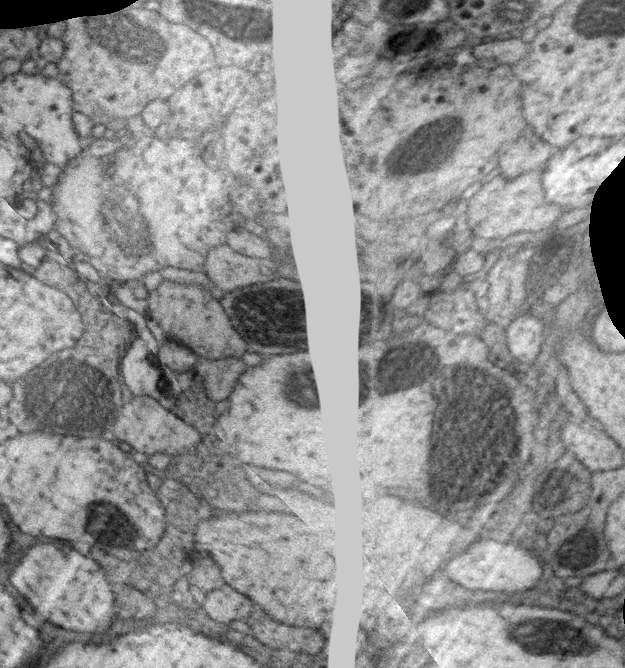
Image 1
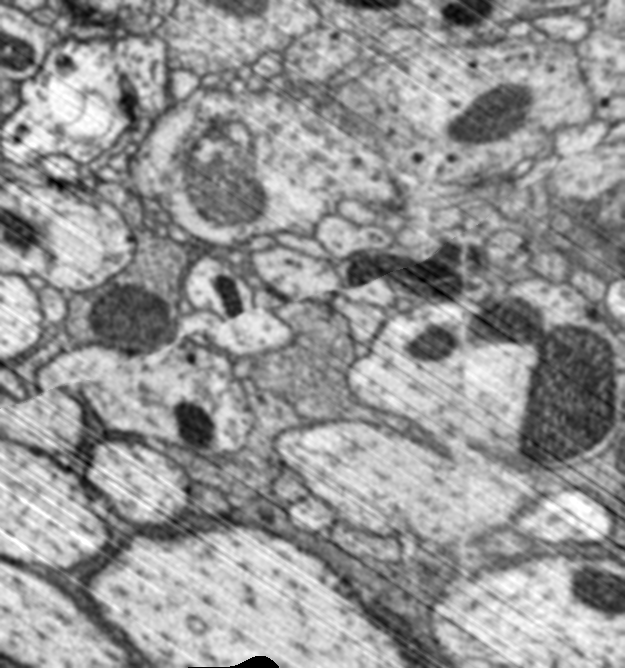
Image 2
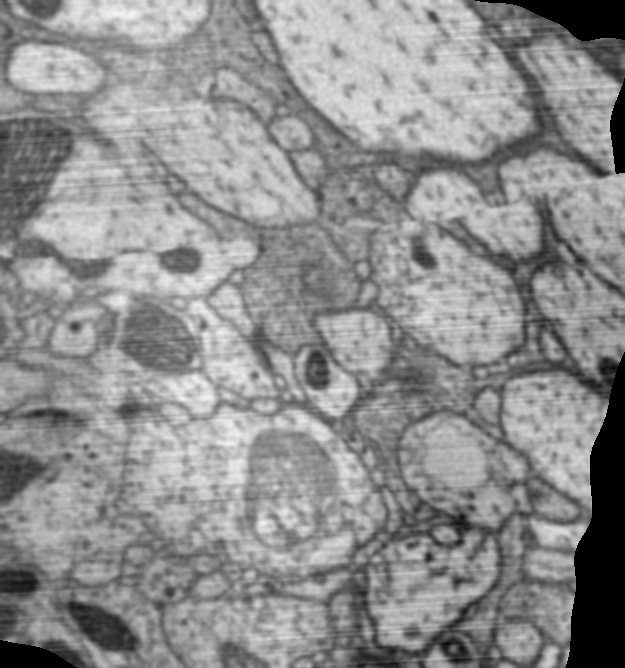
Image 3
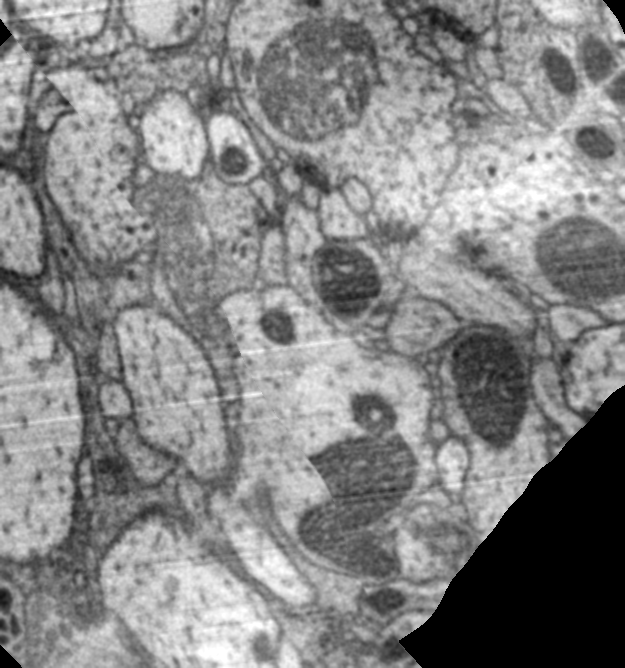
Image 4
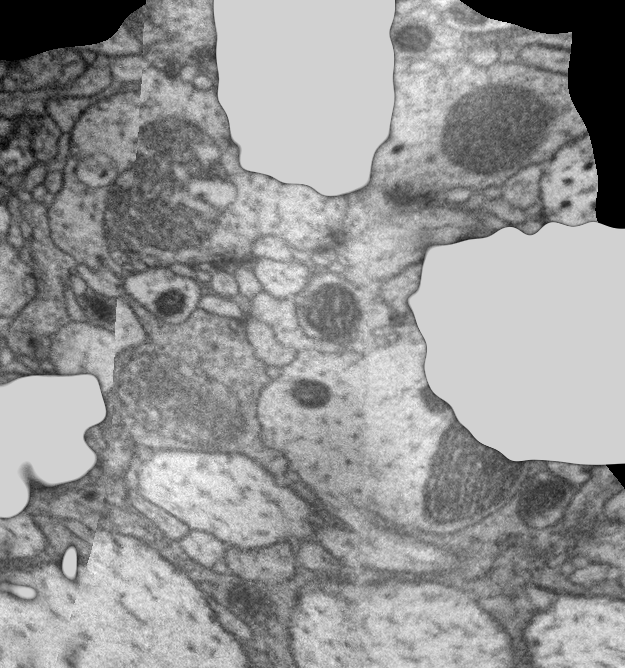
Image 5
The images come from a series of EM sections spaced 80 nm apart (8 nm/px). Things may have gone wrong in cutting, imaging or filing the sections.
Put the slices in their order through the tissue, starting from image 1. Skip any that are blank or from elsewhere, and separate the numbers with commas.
1, 2, 3, 4, 5

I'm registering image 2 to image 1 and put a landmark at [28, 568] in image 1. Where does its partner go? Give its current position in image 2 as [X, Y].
[112, 469]

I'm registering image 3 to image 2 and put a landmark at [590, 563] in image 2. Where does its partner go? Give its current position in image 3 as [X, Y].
[33, 13]

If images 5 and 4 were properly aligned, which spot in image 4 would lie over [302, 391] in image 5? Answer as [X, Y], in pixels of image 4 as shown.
[271, 316]

